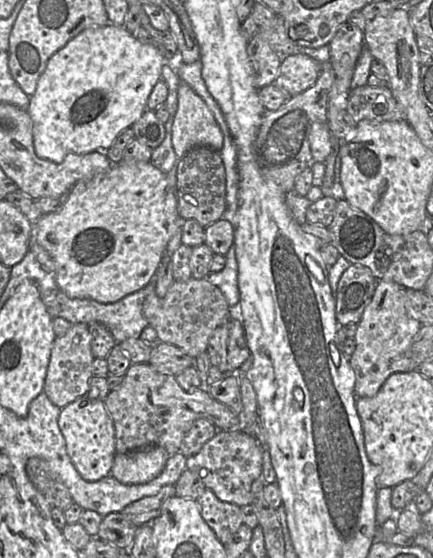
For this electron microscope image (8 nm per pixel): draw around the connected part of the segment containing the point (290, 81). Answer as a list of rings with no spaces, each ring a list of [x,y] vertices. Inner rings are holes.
[[[297,52],[282,56],[279,75],[274,84],[292,97],[314,85],[321,70],[322,64],[306,54]]]

